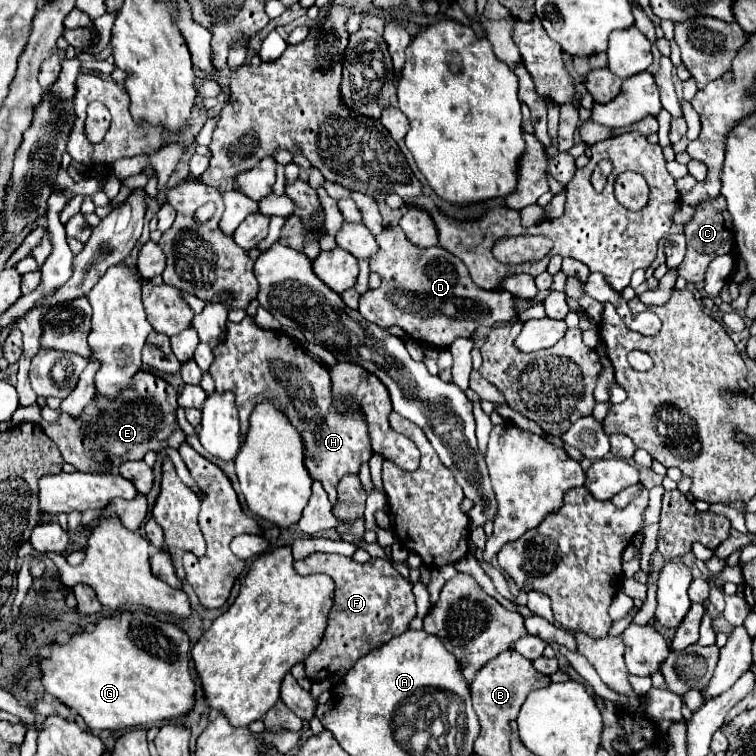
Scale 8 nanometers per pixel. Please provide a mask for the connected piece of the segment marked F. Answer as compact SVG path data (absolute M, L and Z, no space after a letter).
M312 553L310 557L294 563L300 575L328 573L336 581L334 609L320 645L306 659L306 673L314 681L326 679L330 673L350 669L358 657L368 653L376 645L384 645L396 635L408 631L408 623L416 617L416 603L412 583L406 581L390 561L370 559L368 563L356 563L352 557Z

